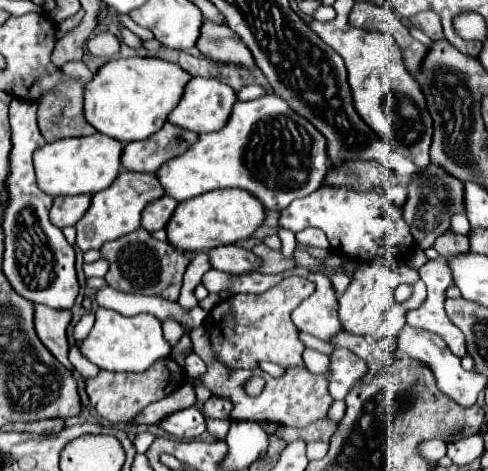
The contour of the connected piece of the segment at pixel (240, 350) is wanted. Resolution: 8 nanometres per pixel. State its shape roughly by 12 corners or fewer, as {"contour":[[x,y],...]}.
{"contour":[[287,277],[209,311],[215,357],[303,365],[291,311],[315,285]]}

